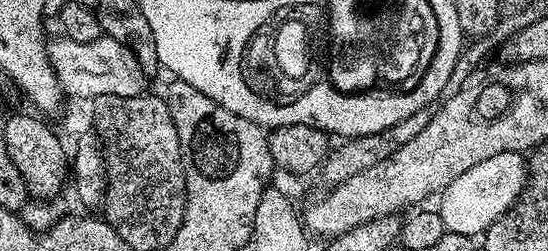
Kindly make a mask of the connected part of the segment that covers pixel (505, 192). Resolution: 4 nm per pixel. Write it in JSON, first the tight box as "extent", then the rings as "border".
{"extent":[439,152,526,235],"border":[[[499,152],[499,156],[491,156],[459,175],[439,198],[439,213],[446,231],[451,234],[483,235],[489,226],[516,204],[525,187],[526,175],[526,155],[515,152]]]}

